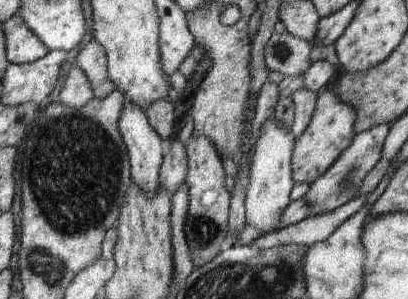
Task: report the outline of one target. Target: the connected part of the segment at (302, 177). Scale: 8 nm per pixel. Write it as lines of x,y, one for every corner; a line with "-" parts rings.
323,91
313,111
309,126
297,137
291,157
292,177
296,184
311,184
326,173
331,163
350,145
356,135
353,130
355,111
340,101
335,93

